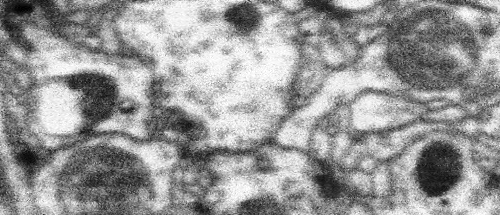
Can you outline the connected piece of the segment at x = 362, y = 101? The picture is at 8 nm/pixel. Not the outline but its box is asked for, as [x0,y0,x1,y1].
[348,91,426,137]

